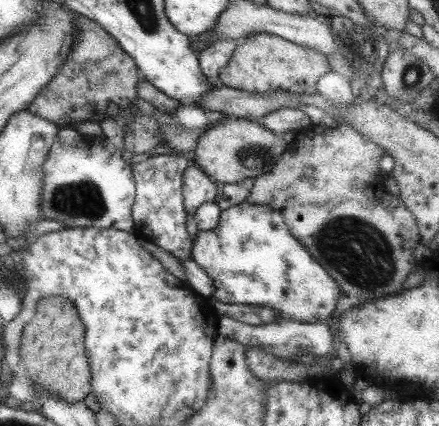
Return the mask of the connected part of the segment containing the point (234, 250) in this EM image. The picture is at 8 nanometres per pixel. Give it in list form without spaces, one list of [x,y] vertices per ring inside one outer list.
[[[243,201],[221,210],[220,218],[211,230],[196,229],[190,258],[212,278],[213,290],[209,299],[214,298],[221,304],[266,306],[275,309],[278,317],[285,320],[326,323],[339,296],[339,285],[289,232],[281,213],[264,204],[252,205]]]

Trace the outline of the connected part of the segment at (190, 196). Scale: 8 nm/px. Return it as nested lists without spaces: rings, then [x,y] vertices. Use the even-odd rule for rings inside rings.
[[[192,162],[181,176],[181,194],[184,211],[192,215],[203,202],[215,201],[219,195],[219,185],[209,179]]]

